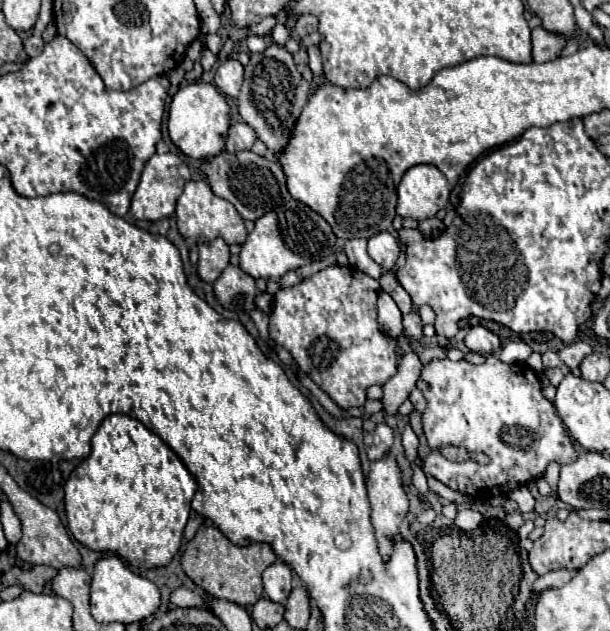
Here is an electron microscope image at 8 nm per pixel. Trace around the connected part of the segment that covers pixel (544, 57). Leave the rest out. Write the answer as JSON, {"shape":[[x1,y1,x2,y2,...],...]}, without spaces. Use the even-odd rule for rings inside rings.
{"shape":[[538,26,532,30,532,56,534,62,548,62,556,60,560,52,566,48,568,38,562,34,554,34,546,30,544,26]]}

